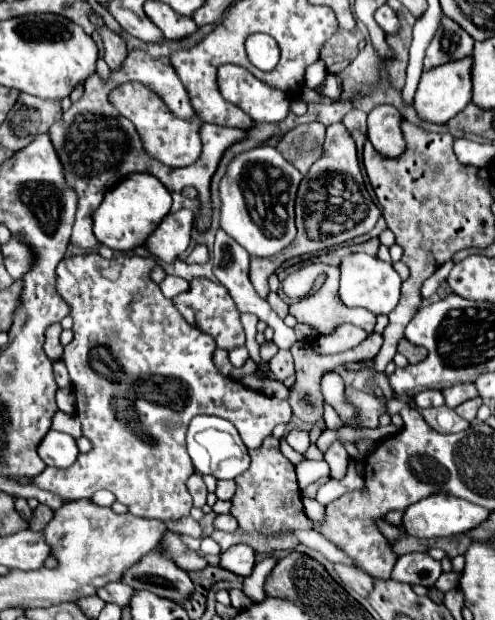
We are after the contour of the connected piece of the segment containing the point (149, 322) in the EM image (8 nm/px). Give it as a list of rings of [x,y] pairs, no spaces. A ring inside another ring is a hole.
[[[98,253],[74,255],[58,263],[58,291],[68,301],[72,309],[70,315],[74,317],[74,341],[64,347],[64,363],[76,393],[76,415],[82,423],[84,437],[94,443],[94,449],[86,455],[78,455],[76,463],[68,469],[46,467],[36,481],[20,483],[36,483],[70,501],[92,499],[96,491],[108,489],[132,515],[166,521],[190,515],[192,509],[186,479],[194,469],[184,445],[188,421],[192,417],[216,415],[228,419],[238,429],[246,447],[254,449],[262,445],[264,437],[272,435],[276,425],[288,425],[292,411],[284,399],[252,391],[216,369],[212,361],[216,349],[214,339],[198,327],[188,325],[172,299],[160,293],[160,287],[150,279],[154,265],[156,261],[152,257],[104,259]]]

